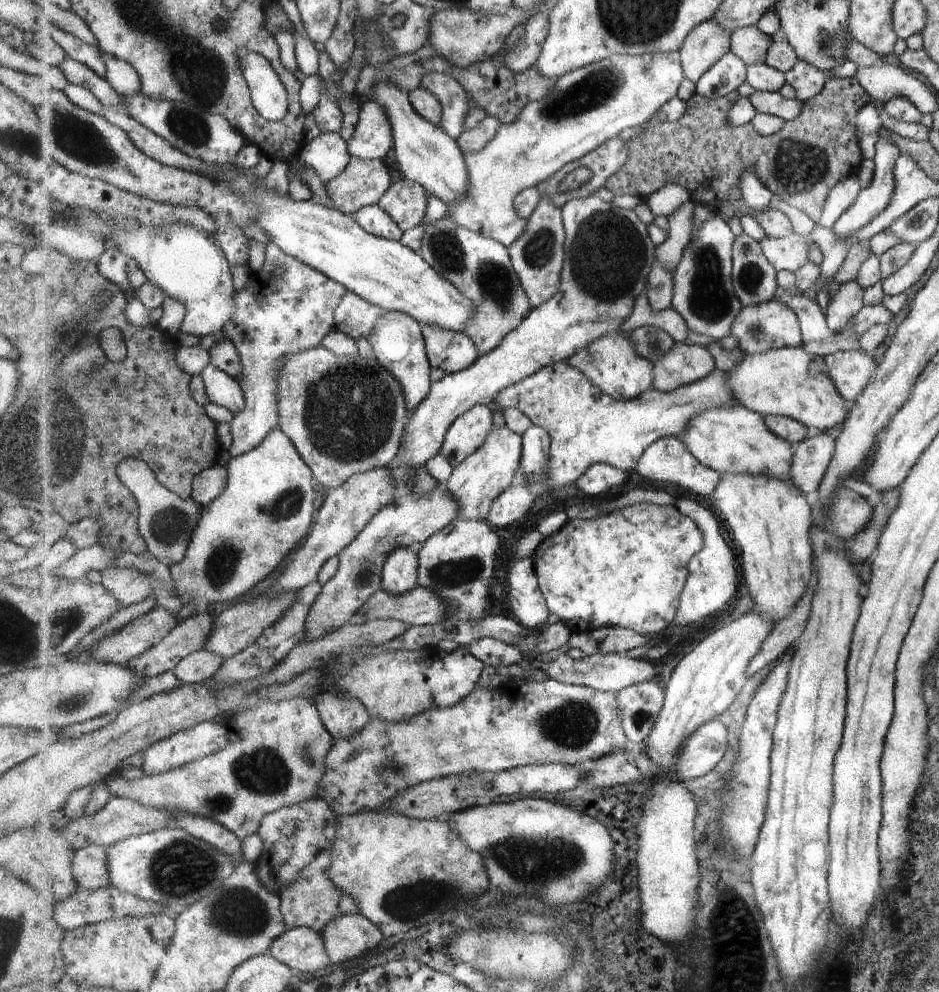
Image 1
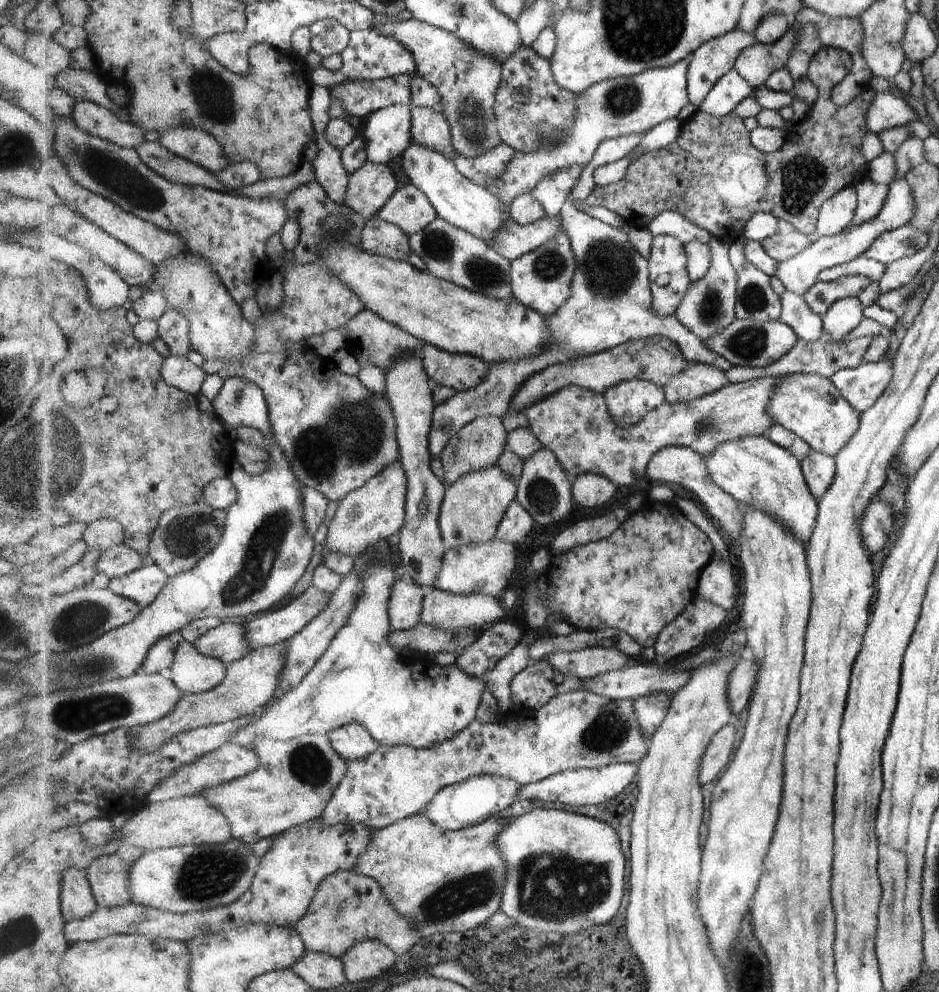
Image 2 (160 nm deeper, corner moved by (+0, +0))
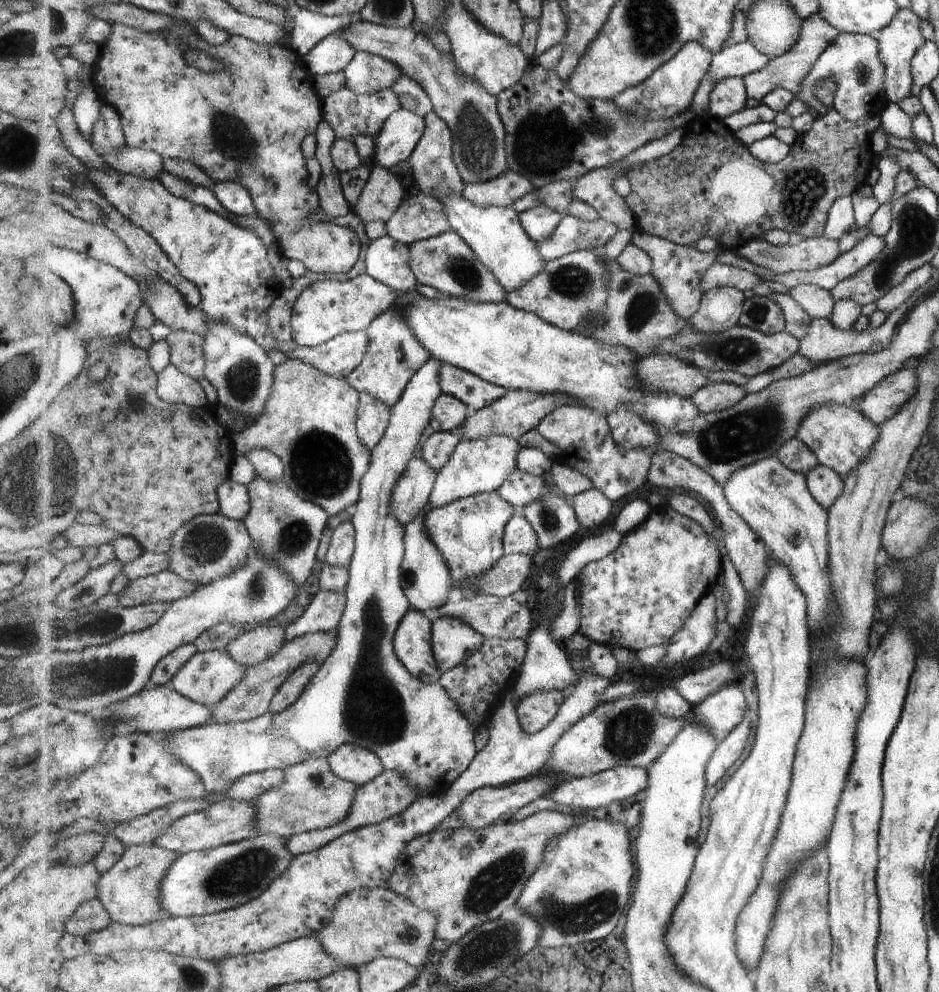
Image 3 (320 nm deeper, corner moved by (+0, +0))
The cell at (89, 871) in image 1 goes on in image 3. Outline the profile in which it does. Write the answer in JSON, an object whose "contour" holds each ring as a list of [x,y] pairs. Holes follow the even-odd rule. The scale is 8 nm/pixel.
{"contour":[[[127,845],[121,859],[109,868],[107,872],[100,874],[98,900],[108,911],[113,922],[128,926],[149,924],[159,918],[170,918],[171,914],[163,908],[161,900],[161,886],[167,870],[173,866],[173,862],[180,854],[165,850],[162,847],[152,845]]]}

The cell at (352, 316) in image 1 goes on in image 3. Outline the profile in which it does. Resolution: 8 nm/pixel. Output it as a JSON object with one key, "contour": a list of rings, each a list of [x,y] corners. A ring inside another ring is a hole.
{"contour":[[[394,305],[371,322],[371,326],[366,331],[371,338],[370,346],[367,346],[363,362],[349,374],[347,379],[359,393],[367,392],[391,409],[399,402],[399,398],[403,397],[403,392],[410,385],[411,378],[415,377],[419,368],[433,358],[430,351],[419,343],[415,332],[405,322],[405,316],[401,312],[403,308]]]}

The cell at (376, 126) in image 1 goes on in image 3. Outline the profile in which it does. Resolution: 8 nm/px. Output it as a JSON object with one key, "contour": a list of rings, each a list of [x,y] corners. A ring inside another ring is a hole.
{"contour":[[[402,107],[391,114],[379,130],[374,141],[373,160],[385,169],[410,161],[423,134],[426,134],[425,118]]]}

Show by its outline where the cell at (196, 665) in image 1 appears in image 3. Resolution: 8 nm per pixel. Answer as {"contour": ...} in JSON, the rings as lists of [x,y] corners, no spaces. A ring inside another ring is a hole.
{"contour":[[[211,650],[209,652],[197,652],[183,666],[183,669],[179,670],[172,683],[176,692],[211,709],[222,702],[223,698],[226,698],[227,694],[235,689],[235,686],[243,682],[245,674],[247,674],[247,667],[235,662],[227,650]]]}

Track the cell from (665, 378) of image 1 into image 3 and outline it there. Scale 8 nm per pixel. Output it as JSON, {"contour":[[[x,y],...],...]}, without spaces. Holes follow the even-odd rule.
{"contour":[[[711,382],[697,394],[691,396],[691,402],[698,407],[700,412],[709,414],[717,410],[727,410],[743,400],[748,392],[733,382]]]}

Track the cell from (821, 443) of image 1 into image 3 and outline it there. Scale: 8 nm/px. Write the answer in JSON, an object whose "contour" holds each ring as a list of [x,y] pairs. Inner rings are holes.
{"contour":[[[819,464],[805,476],[811,494],[827,510],[834,504],[835,499],[842,493],[842,479],[829,467]]]}

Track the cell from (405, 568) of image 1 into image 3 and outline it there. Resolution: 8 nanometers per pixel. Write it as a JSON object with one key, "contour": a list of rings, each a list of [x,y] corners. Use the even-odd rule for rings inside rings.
{"contour":[[[409,610],[394,636],[394,645],[409,672],[424,683],[436,683],[443,676],[432,649],[433,617]]]}

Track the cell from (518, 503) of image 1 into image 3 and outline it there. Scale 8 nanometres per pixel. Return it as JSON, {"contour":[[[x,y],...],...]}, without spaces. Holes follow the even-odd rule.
{"contour":[[[518,511],[507,524],[504,534],[504,549],[507,555],[535,554],[540,544],[535,529]]]}

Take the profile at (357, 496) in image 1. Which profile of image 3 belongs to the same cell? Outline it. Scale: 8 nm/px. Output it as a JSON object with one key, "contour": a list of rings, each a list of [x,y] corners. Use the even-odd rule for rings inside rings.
{"contour":[[[422,456],[411,460],[391,494],[391,510],[401,526],[414,522],[421,514],[430,502],[437,481],[437,472]]]}

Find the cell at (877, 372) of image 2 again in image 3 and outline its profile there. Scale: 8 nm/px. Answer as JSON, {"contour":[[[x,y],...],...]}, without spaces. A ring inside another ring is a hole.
{"contour":[[[907,361],[900,371],[888,374],[857,402],[857,410],[877,427],[889,420],[916,391],[917,362]]]}

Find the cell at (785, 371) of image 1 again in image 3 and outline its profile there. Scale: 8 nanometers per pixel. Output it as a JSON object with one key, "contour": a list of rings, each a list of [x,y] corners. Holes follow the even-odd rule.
{"contour":[[[825,405],[812,411],[799,427],[798,438],[817,455],[821,465],[829,467],[844,479],[868,457],[878,441],[878,427],[857,408],[847,405]]]}

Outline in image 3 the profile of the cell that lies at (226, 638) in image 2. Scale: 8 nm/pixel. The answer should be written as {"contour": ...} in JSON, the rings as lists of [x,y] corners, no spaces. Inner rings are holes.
{"contour":[[[260,626],[248,632],[240,631],[225,650],[241,666],[257,666],[273,658],[289,642],[281,626]]]}

